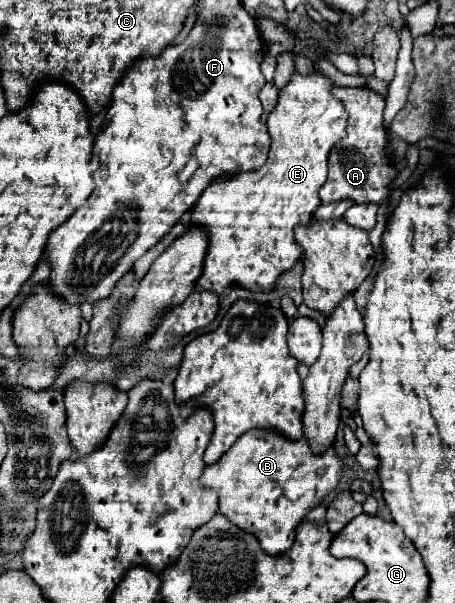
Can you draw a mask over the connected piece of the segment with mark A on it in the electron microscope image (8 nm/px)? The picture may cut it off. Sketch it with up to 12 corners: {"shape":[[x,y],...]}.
{"shape":[[336,87],[348,111],[332,145],[324,205],[382,205],[398,177],[386,153],[384,99]]}

